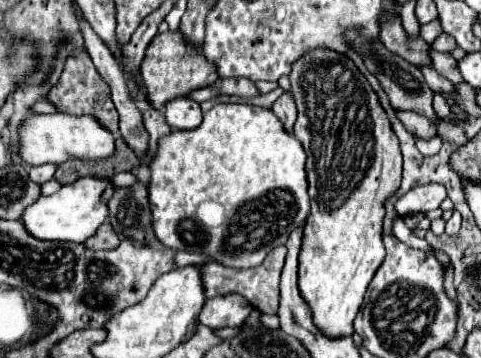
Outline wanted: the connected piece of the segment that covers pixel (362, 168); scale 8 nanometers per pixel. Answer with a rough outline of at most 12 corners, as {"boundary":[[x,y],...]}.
{"boundary":[[346,55],[292,63],[312,215],[298,287],[352,335],[398,137]]}

